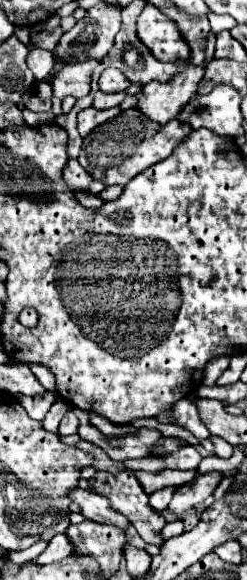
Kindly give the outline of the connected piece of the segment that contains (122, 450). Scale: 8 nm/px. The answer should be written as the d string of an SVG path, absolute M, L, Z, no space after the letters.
M75 409L75 415L79 417L79 435L81 435L81 439L91 441L93 445L101 447L115 461L147 457L147 455L151 455L153 445L163 437L157 429L147 429L147 427L141 427L137 433L107 437L95 425L91 425L89 413L85 413L83 409Z

